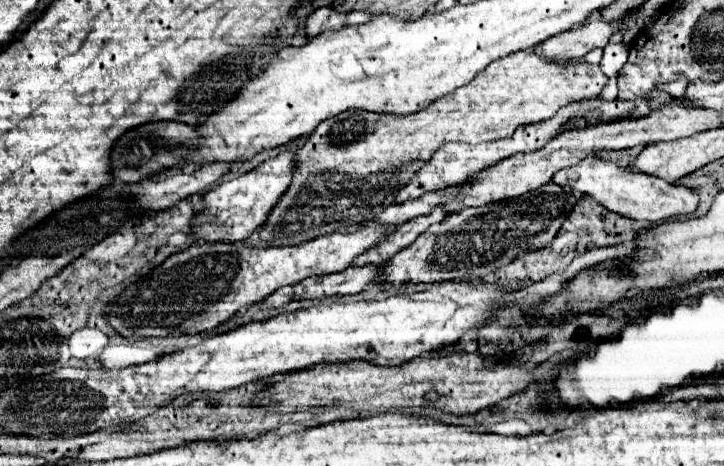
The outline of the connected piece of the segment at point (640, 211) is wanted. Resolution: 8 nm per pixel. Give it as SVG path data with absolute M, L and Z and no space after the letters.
M597 153L587 155L587 159L581 159L575 167L565 167L563 171L557 171L552 178L553 183L561 187L569 187L579 193L587 193L599 203L603 203L609 211L619 213L623 217L631 219L643 219L643 221L661 221L669 219L673 215L681 213L693 213L697 209L697 195L693 189L687 189L683 185L671 185L659 177L651 177L647 173L631 173L629 169L623 169L615 165L613 161L601 159Z

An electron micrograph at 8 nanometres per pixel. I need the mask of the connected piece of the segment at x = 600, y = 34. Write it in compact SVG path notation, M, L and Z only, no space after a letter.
M637 9L627 11L627 15L619 21L605 21L603 17L589 19L587 25L563 31L535 47L543 57L551 61L565 61L565 59L581 59L593 49L603 49L609 43L609 37L617 33L621 27L625 27L623 43L631 43L635 35L635 17Z

